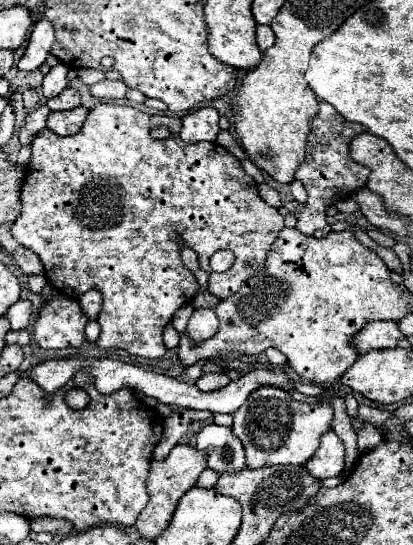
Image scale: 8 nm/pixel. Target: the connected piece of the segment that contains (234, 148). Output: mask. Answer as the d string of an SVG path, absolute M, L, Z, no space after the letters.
M220 130L216 139L216 144L224 147L240 161L247 159L247 154L243 150L243 148L236 142L229 131Z

